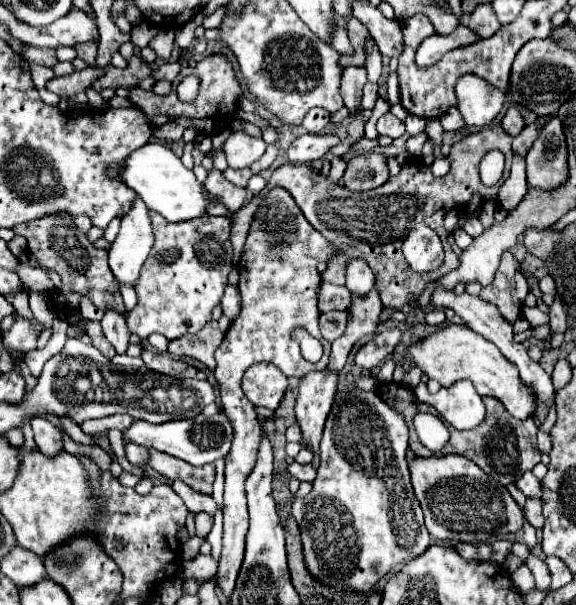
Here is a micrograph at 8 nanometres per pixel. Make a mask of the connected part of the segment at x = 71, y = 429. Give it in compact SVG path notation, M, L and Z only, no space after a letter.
M60 417L60 423L62 423L62 429L64 433L74 441L74 443L80 443L84 447L96 447L94 439L86 433L82 433L82 429L78 427L78 423L74 423L70 417Z

